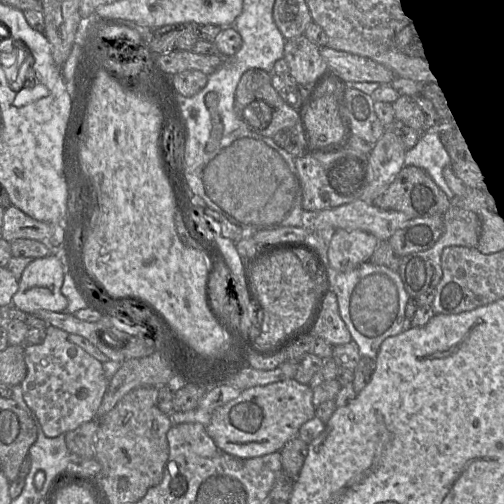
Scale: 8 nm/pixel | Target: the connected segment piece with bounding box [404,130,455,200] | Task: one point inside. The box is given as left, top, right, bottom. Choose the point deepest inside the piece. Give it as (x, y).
(429, 153)

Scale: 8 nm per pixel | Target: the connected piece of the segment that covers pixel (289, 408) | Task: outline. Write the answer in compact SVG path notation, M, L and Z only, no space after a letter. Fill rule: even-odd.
M291 378L243 390L237 398L212 412L206 432L224 452L254 458L281 451L286 442L298 436L302 424L315 416L313 389Z

